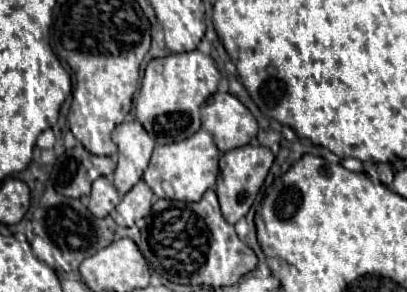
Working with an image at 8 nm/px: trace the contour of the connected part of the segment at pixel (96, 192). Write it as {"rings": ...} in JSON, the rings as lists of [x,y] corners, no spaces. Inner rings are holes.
{"rings":[[[100,176],[98,180],[92,182],[92,194],[90,194],[88,208],[94,216],[98,218],[108,216],[118,206],[118,202],[120,202],[120,194],[106,176]]]}

